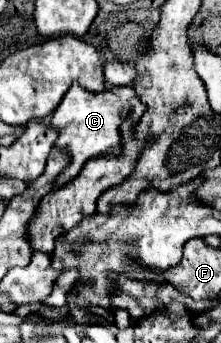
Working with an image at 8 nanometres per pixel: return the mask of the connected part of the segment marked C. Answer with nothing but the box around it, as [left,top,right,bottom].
[49,82,145,188]

